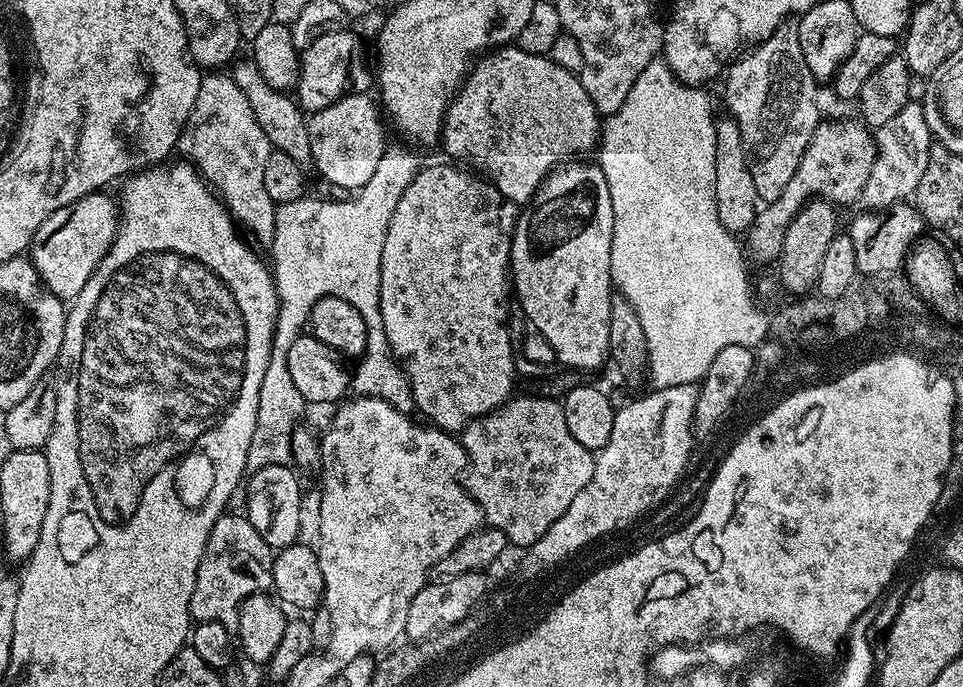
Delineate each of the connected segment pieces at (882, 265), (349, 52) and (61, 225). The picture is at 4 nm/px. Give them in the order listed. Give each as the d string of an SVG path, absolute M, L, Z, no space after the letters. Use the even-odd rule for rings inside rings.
M911 203L891 204L883 210L866 210L856 216L846 234L854 242L856 271L862 275L899 273L905 267L905 260L911 246L926 232L924 216Z
M345 30L322 34L322 38L303 49L299 57L300 70L294 96L305 113L322 110L354 92L367 93L368 87L373 87L374 72L370 67L369 57L368 60L364 57L364 44L350 32Z
M104 190L91 192L89 196L70 202L70 206L62 206L62 210L54 210L54 214L50 214L50 218L46 218L34 234L30 245L31 262L40 281L59 300L75 300L82 286L90 282L90 274L94 274L114 242L118 227L118 204L108 194Z

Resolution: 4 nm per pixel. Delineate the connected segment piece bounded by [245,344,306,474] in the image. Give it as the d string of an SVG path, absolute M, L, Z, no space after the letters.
M272 344L270 362L266 373L262 376L261 389L258 392L258 422L255 424L254 435L250 440L250 451L247 454L247 473L257 472L266 466L289 465L292 460L293 430L299 420L306 401L299 394L297 386L291 381L290 370L286 363L290 354L290 344Z

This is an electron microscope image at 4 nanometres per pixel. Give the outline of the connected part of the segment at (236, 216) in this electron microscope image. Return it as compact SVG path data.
M220 70L205 75L198 86L198 98L194 98L194 110L190 110L188 121L180 132L178 152L184 155L181 157L204 177L208 187L224 201L225 208L237 225L257 245L264 244L264 246L272 243L277 210L277 204L270 198L270 194L266 194L266 182L262 182L266 161L270 159L273 150L270 138L266 138L262 126L258 126L258 118L254 118L254 110L250 110L250 102L246 102L246 94L242 94L238 86L234 86L231 75Z

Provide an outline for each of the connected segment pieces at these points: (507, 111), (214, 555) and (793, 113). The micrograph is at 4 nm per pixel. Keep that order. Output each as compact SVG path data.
M505 46L489 51L481 55L475 61L474 67L469 71L465 81L460 85L460 91L448 106L448 112L444 115L444 126L442 129L442 144L448 147L448 152L457 161L465 165L477 164L481 168L479 171L502 193L507 200L513 200L517 206L524 206L535 197L536 191L540 188L540 183L552 172L554 168L559 168L561 164L571 161L573 158L580 158L583 152L588 152L597 147L600 143L600 134L602 131L602 117L597 112L594 102L590 102L590 94L582 86L577 73L566 70L558 66L548 56L539 56L524 52L519 46Z
M225 514L214 522L202 562L196 571L194 594L190 594L190 614L196 622L218 622L235 633L244 600L256 593L267 593L272 587L274 549L254 530L247 515Z
M788 26L777 28L770 38L733 60L723 80L727 115L742 134L754 190L761 201L774 200L794 177L807 144L822 121L820 104L816 101L818 81L810 74L806 58L802 58L798 34Z

